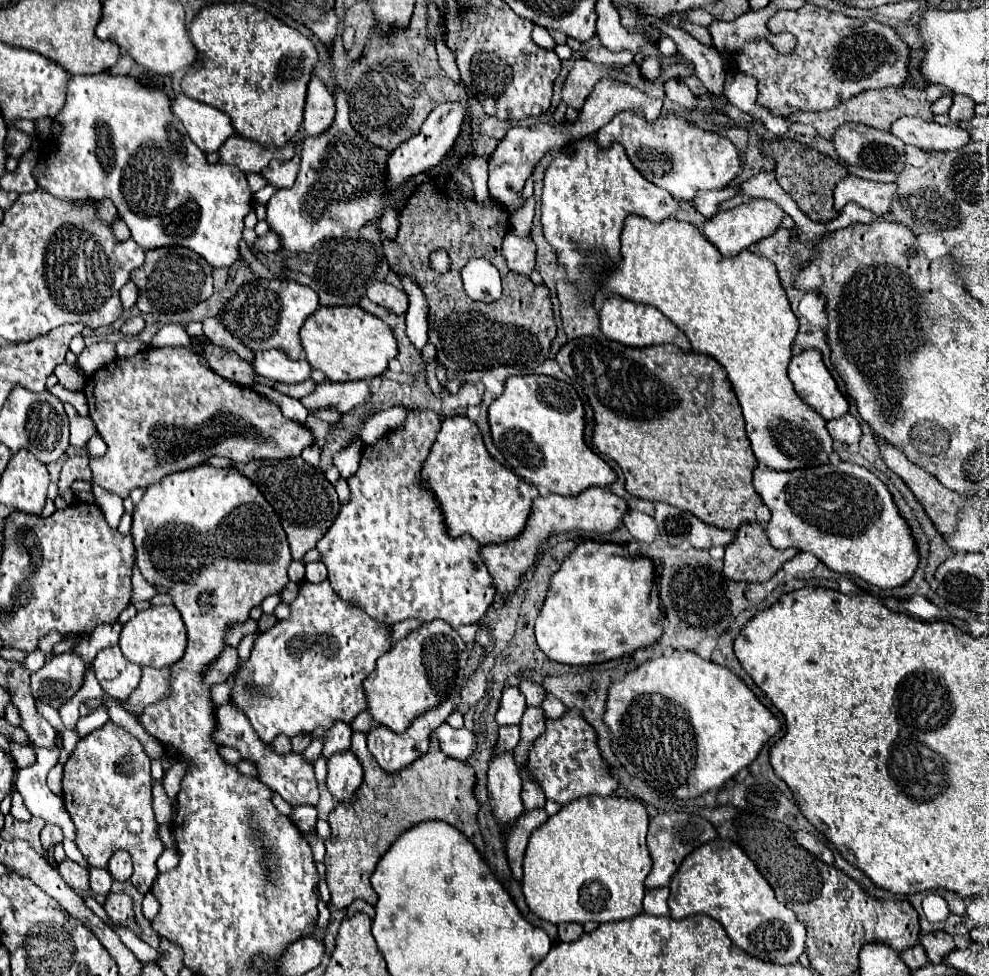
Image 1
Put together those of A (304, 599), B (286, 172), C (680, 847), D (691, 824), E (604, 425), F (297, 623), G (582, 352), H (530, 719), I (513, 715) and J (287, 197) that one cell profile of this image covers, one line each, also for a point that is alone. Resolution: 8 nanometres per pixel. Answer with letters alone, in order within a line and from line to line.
A F
B
C D
E G
H
I
J

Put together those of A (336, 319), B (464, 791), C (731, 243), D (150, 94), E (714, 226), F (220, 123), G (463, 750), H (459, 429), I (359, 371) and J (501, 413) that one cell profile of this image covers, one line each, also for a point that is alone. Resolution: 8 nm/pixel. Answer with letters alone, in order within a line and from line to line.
A I
B
C E
D
F
G
H
J

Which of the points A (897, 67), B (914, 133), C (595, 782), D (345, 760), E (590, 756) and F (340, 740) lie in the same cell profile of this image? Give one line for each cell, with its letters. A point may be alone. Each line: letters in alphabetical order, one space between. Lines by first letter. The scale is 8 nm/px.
A
B
C E
D
F

